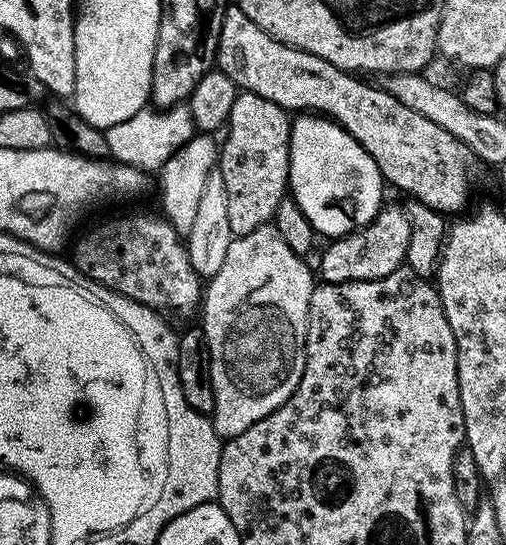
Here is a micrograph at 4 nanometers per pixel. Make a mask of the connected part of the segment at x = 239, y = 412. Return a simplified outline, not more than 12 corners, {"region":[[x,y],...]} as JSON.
{"region":[[274,226],[231,238],[200,304],[214,428],[280,409],[316,275]]}

